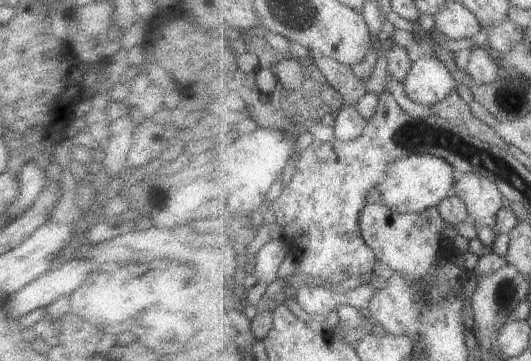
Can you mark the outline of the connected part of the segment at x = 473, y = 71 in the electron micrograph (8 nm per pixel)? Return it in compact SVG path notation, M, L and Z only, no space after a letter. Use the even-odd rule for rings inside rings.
M473 46L470 50L470 59L466 67L466 73L471 83L485 85L495 82L502 76L500 64L497 59L491 58L487 46Z

